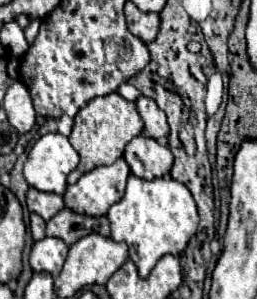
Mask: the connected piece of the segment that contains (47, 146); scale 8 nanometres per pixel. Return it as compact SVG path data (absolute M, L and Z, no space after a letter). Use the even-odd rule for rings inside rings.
M61 133L43 135L27 155L25 179L39 191L63 195L67 189L67 175L77 167L79 155L69 139Z

